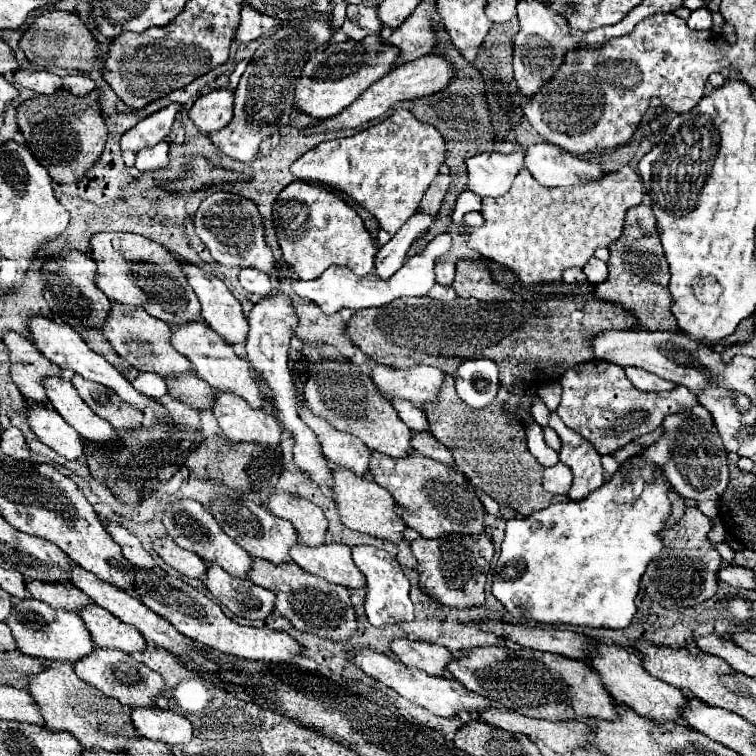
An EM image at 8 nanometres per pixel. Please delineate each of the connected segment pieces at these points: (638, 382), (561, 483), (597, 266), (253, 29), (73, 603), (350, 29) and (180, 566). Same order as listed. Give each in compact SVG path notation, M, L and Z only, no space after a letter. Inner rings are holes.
M627 367L625 373L627 373L629 381L641 391L665 391L665 389L673 389L675 387L671 381L663 381L661 377L649 373L649 371L641 371L637 367Z
M557 463L549 469L543 471L543 487L549 491L549 493L555 493L555 495L567 495L569 487L571 487L571 471L563 465L563 463Z
M591 257L585 267L583 267L583 273L587 275L587 279L591 283L601 283L605 277L607 277L607 263L597 259L597 257Z
M243 5L241 9L241 25L237 29L237 39L241 43L249 43L255 41L263 35L263 29L273 29L275 27L275 19L267 17L259 11L255 11L249 5Z
M25 581L25 589L31 597L49 603L51 607L63 607L69 611L79 611L81 607L93 603L83 591L77 591L71 583L43 583L43 581Z
M347 5L347 17L343 21L341 31L353 39L361 41L367 35L379 35L383 29L381 21L377 19L377 9L365 5Z
M181 549L181 559L167 561L167 565L171 565L175 571L179 571L179 573L183 573L187 577L195 577L195 579L201 579L203 581L205 563L197 555L193 555L193 553L185 551L185 549Z

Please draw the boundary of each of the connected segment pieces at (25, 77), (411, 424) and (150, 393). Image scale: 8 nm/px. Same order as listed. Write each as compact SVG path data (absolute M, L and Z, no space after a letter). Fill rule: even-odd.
M19 67L15 71L15 83L31 89L35 93L51 95L61 87L61 77L55 73L49 73L49 71L33 71L33 69Z
M393 399L391 401L395 411L399 413L399 417L403 419L403 423L411 429L411 431L429 431L429 423L427 423L427 417L423 413L423 409L415 407L413 403L405 401L405 399Z
M139 373L139 375L131 381L131 385L133 385L139 393L143 393L143 395L147 395L147 397L151 397L151 399L159 399L159 397L163 397L163 395L167 393L165 379L163 379L161 375L157 375L157 373Z

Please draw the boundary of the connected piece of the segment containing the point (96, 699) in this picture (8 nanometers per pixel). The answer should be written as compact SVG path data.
M45 661L43 669L37 675L29 677L27 689L41 709L45 727L51 731L73 733L83 747L123 751L125 743L137 737L133 723L129 723L129 707L79 679L73 671L73 665L67 661Z

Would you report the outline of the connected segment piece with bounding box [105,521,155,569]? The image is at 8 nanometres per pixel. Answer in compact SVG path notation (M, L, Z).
M107 521L107 523L105 523L105 529L107 529L107 533L111 535L111 539L121 547L125 559L129 559L131 563L135 563L135 565L141 567L141 569L155 567L153 557L141 547L141 541L139 541L133 533L129 533L123 525L119 525L119 523L115 523L115 521Z

